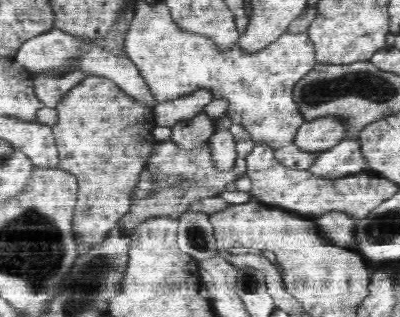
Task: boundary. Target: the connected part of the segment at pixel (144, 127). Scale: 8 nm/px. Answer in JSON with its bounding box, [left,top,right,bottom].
[52,75,160,247]

